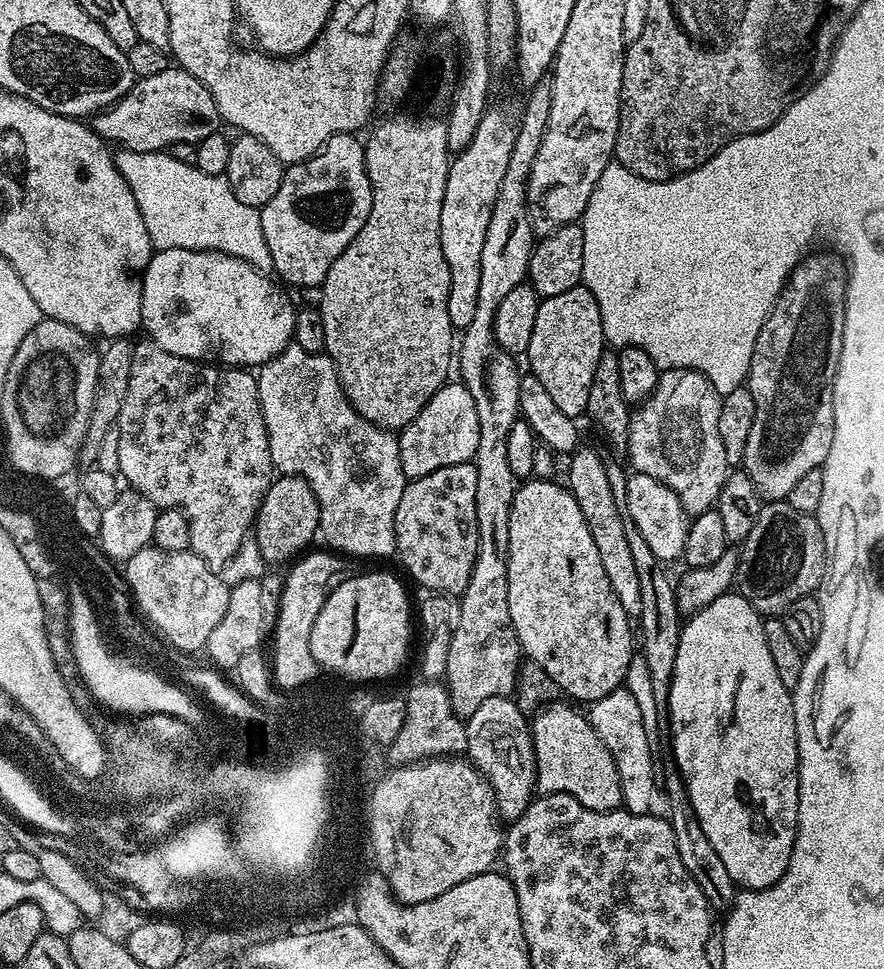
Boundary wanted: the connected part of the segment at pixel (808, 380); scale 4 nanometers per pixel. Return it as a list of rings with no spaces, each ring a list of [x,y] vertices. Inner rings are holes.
[[[809,255],[796,265],[792,275],[788,277],[788,283],[780,292],[780,297],[776,299],[776,304],[772,307],[772,312],[766,318],[762,330],[758,334],[758,342],[754,342],[754,354],[750,362],[748,379],[746,386],[754,398],[754,426],[750,426],[750,438],[746,438],[746,450],[742,461],[742,471],[749,478],[754,478],[754,486],[760,492],[765,501],[785,499],[794,486],[805,474],[810,474],[810,470],[820,468],[824,463],[826,454],[830,454],[830,442],[834,442],[834,406],[832,405],[832,377],[836,371],[836,363],[840,360],[842,350],[842,334],[844,333],[844,291],[848,288],[846,279],[846,264],[843,259],[835,260],[832,256]]]

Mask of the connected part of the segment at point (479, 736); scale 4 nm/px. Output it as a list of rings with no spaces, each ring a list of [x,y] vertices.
[[[507,696],[486,698],[474,714],[467,717],[467,759],[482,772],[496,793],[496,811],[505,821],[517,820],[528,808],[536,792],[536,755],[532,745],[529,717]]]

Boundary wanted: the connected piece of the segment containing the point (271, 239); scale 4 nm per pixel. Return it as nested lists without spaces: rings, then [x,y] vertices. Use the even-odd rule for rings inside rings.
[[[343,132],[325,142],[315,156],[301,164],[287,165],[278,192],[259,209],[262,234],[272,259],[272,272],[285,285],[301,284],[304,288],[319,289],[326,274],[330,274],[330,266],[334,266],[334,258],[350,246],[370,214],[372,187],[364,165],[364,144],[356,139],[355,135]]]

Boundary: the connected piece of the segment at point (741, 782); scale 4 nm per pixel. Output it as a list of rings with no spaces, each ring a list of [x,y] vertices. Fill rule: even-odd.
[[[725,594],[698,609],[683,621],[678,642],[678,658],[674,662],[671,696],[668,699],[668,723],[672,736],[672,756],[674,766],[679,769],[680,777],[688,791],[690,802],[694,806],[694,814],[710,838],[710,846],[722,858],[722,866],[730,870],[730,878],[744,890],[768,888],[782,874],[786,874],[786,866],[790,866],[790,854],[796,841],[796,823],[798,822],[798,738],[794,726],[794,706],[791,691],[782,686],[782,678],[778,678],[778,670],[774,667],[774,658],[770,658],[770,649],[766,647],[764,620],[761,613],[746,597],[739,594]]]

